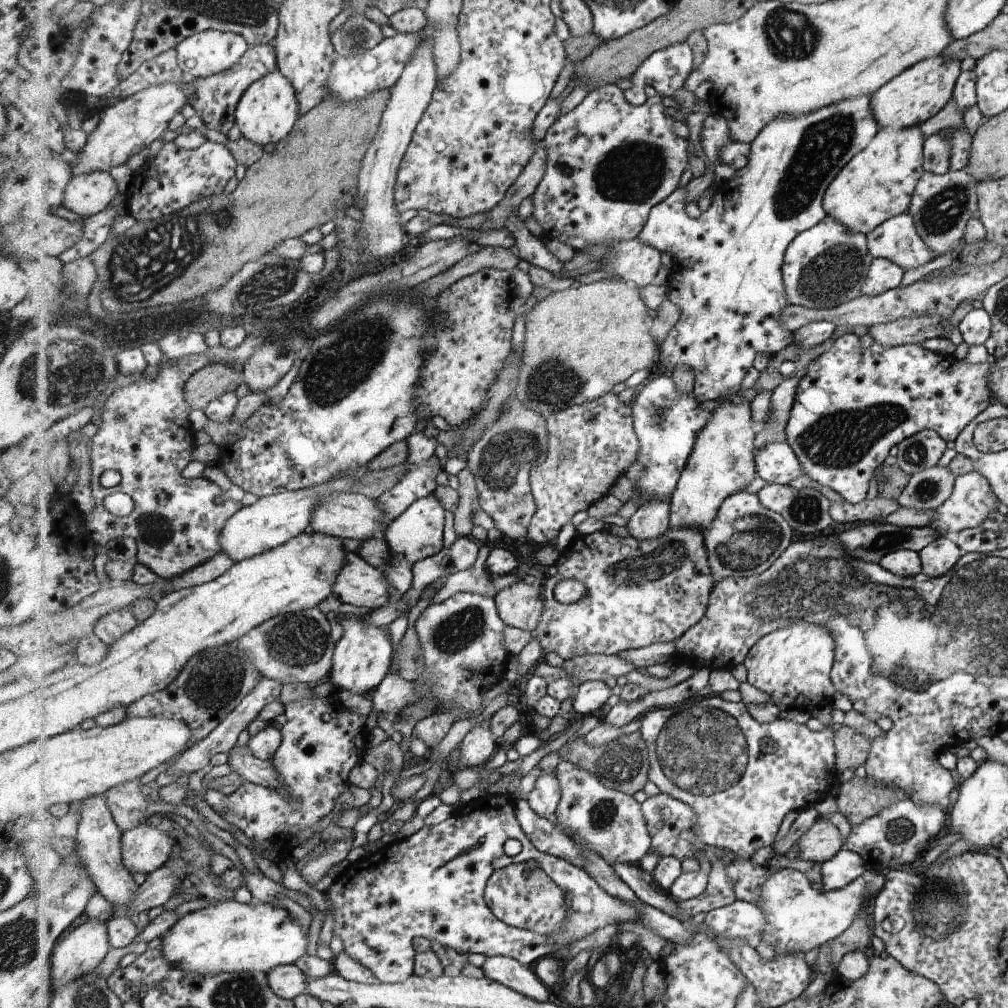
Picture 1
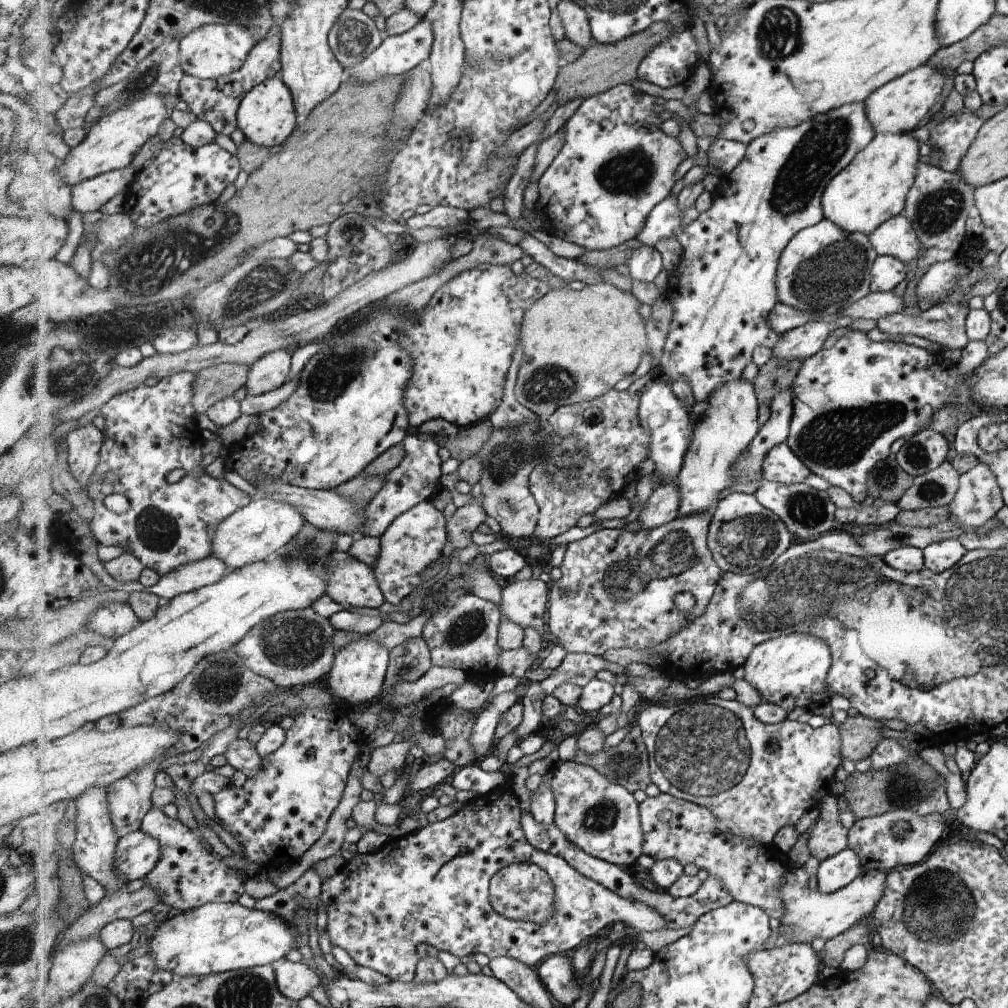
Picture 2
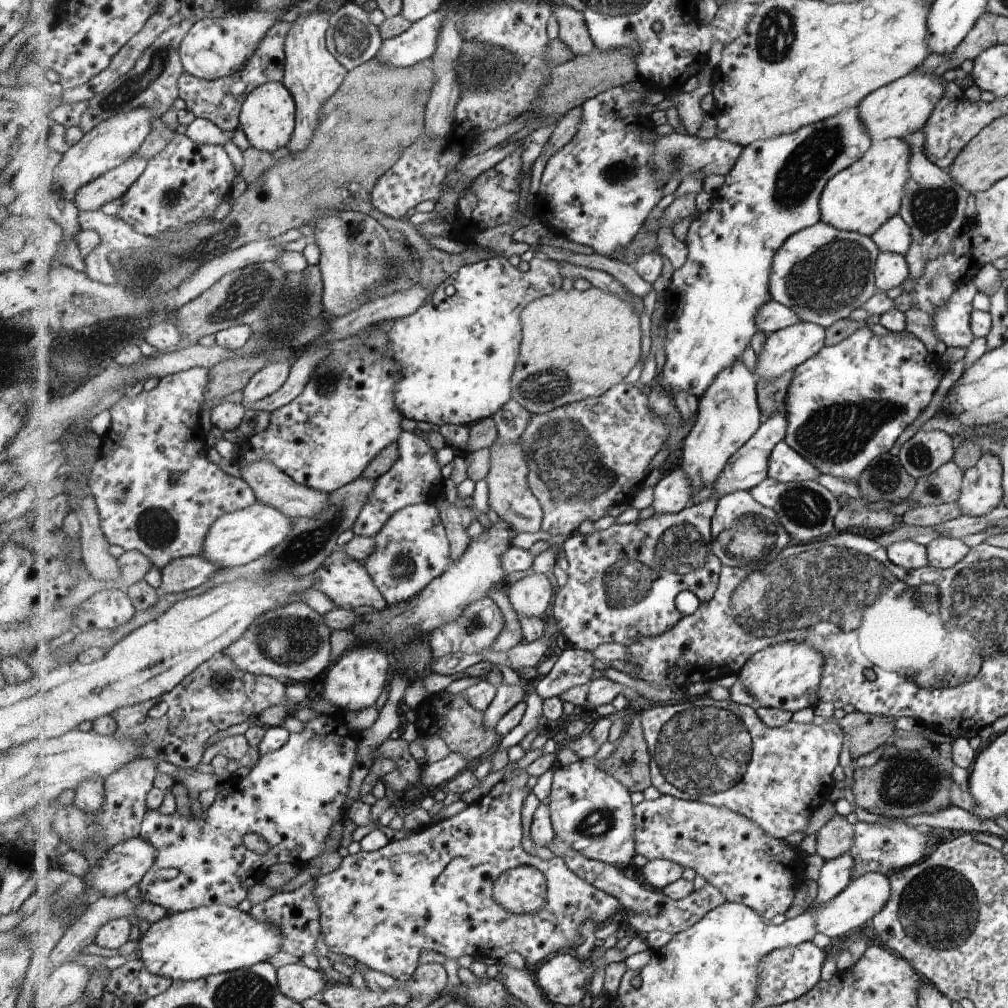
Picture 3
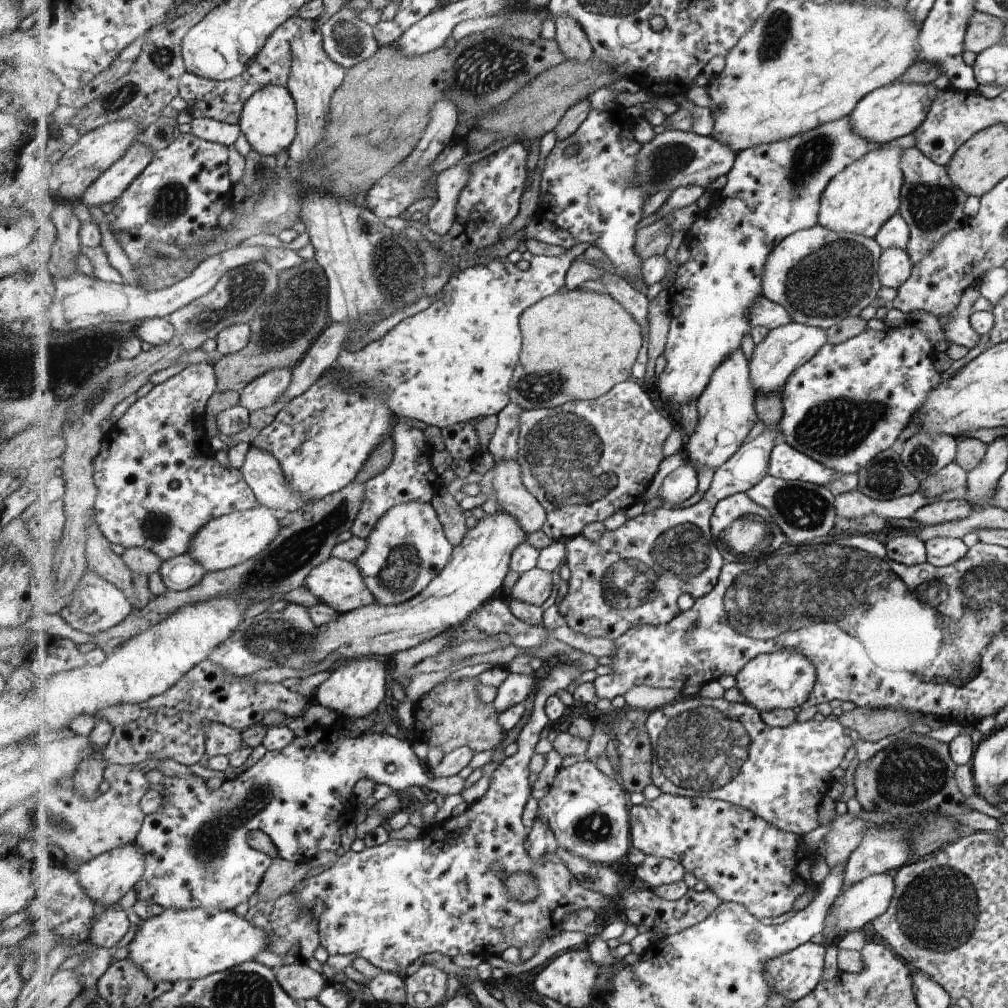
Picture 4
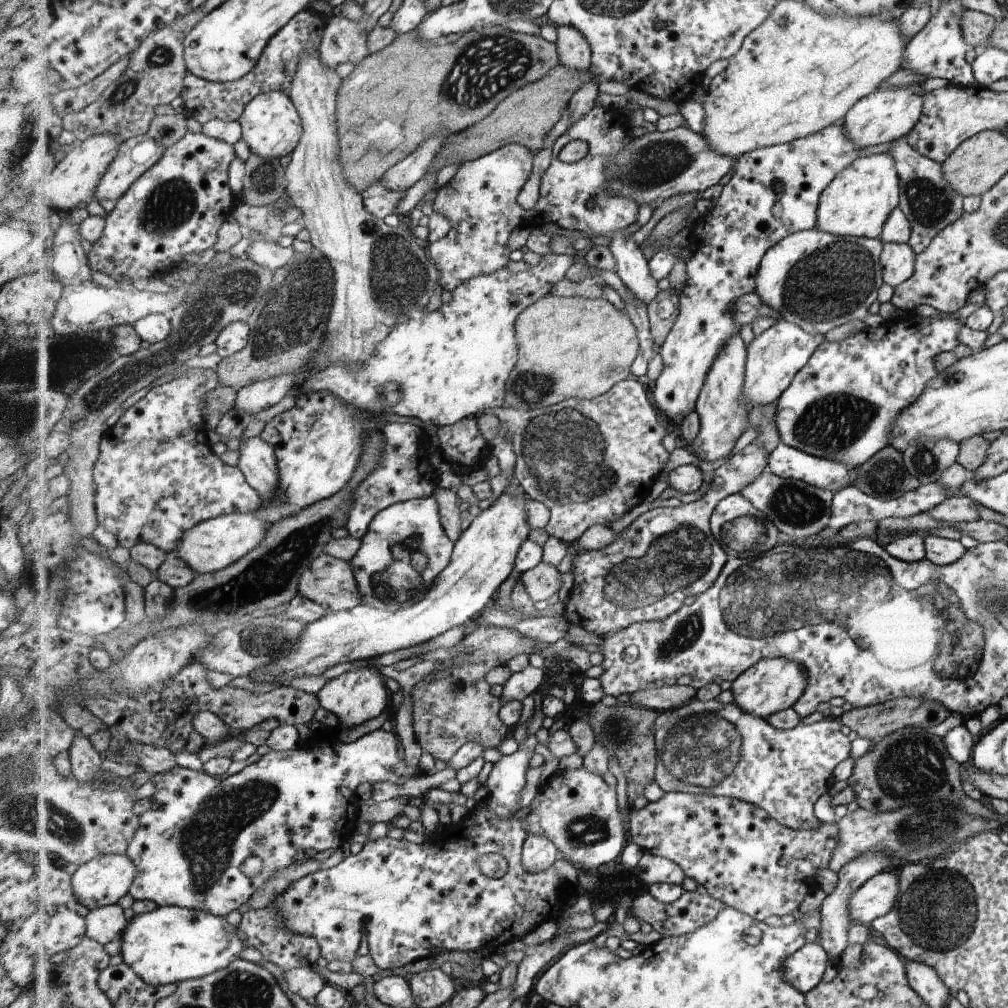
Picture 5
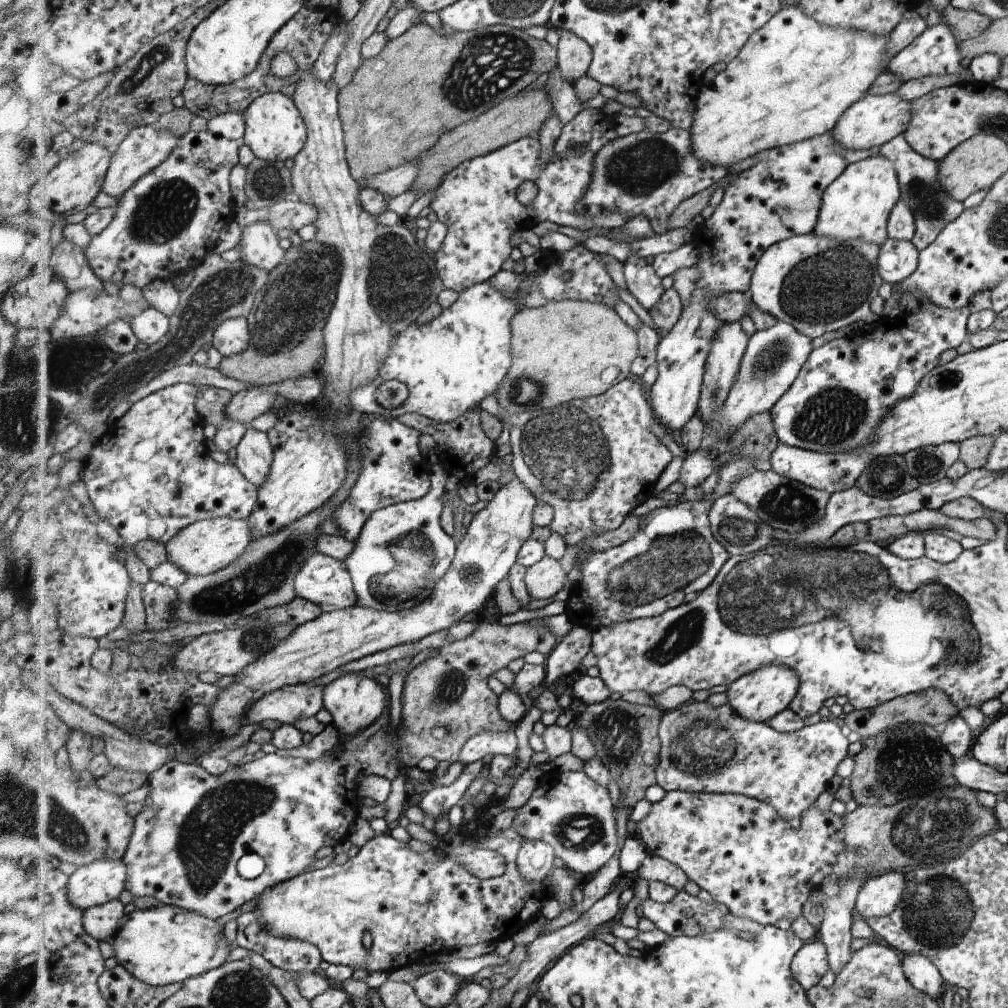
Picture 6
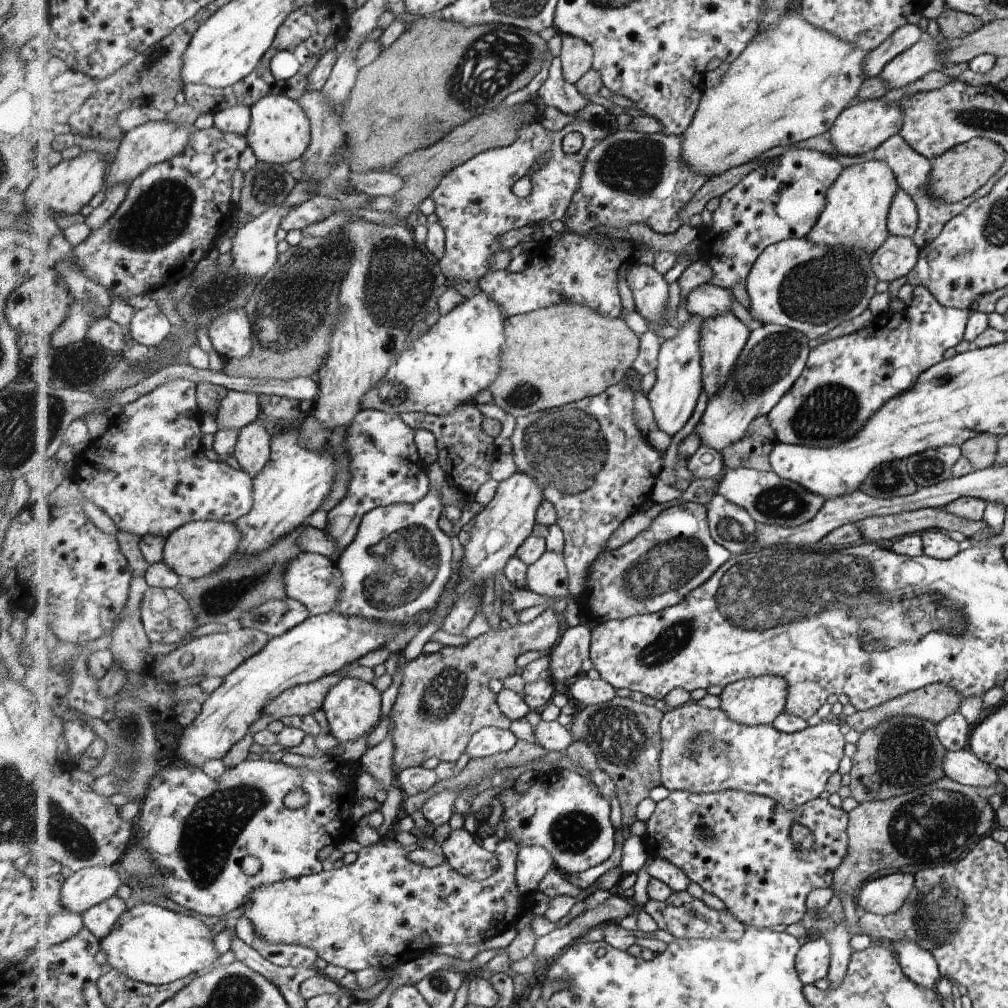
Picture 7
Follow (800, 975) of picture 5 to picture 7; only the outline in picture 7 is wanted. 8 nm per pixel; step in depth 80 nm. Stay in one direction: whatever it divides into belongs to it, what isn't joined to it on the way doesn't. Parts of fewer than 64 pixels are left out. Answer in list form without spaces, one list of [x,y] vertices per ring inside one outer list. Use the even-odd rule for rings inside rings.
[[[825,937],[807,940],[796,956],[796,967],[805,985],[828,978],[831,962],[832,944]]]

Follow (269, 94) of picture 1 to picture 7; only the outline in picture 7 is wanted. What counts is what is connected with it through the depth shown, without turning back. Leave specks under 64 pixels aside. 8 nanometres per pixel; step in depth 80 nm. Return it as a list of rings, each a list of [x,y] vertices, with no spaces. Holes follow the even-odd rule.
[[[281,93],[271,94],[252,105],[252,123],[246,136],[259,161],[272,165],[287,164],[299,160],[309,150],[312,120],[299,101]]]

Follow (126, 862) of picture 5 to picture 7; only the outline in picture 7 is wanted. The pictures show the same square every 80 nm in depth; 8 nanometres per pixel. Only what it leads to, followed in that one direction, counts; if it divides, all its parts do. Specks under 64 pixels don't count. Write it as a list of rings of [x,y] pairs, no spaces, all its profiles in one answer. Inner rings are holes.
[[[118,866],[85,867],[67,873],[62,885],[62,903],[71,912],[82,915],[95,905],[113,898],[124,884]]]

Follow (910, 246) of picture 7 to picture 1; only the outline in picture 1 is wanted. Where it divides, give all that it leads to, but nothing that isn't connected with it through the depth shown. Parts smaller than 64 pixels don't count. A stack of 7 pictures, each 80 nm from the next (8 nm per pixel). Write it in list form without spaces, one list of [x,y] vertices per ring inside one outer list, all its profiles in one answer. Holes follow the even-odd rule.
[[[874,258],[866,282],[861,288],[861,294],[880,295],[882,292],[894,289],[901,282],[904,271],[900,265],[896,265],[893,261]]]

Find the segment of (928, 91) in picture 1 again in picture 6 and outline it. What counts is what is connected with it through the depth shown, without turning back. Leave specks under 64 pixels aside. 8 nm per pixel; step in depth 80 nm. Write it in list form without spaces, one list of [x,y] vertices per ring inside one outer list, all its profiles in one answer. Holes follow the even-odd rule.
[[[870,93],[844,112],[832,132],[845,149],[863,150],[873,146],[881,147],[894,136],[901,135],[908,126],[909,119],[911,119],[910,101],[901,100],[899,96],[893,96],[890,93],[877,96]]]

